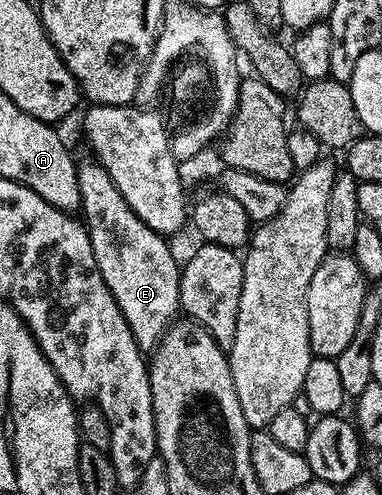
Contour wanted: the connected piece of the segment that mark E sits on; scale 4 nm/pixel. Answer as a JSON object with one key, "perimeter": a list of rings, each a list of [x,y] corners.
{"perimeter":[[[81,160],[76,166],[79,212],[84,213],[82,224],[88,231],[90,247],[94,247],[98,271],[102,271],[102,279],[106,279],[106,287],[110,287],[110,295],[137,347],[141,351],[155,350],[180,309],[181,262],[176,262],[171,247],[164,242],[167,240],[134,215],[130,203],[114,187],[114,179],[110,179],[99,161],[87,160]]]}

